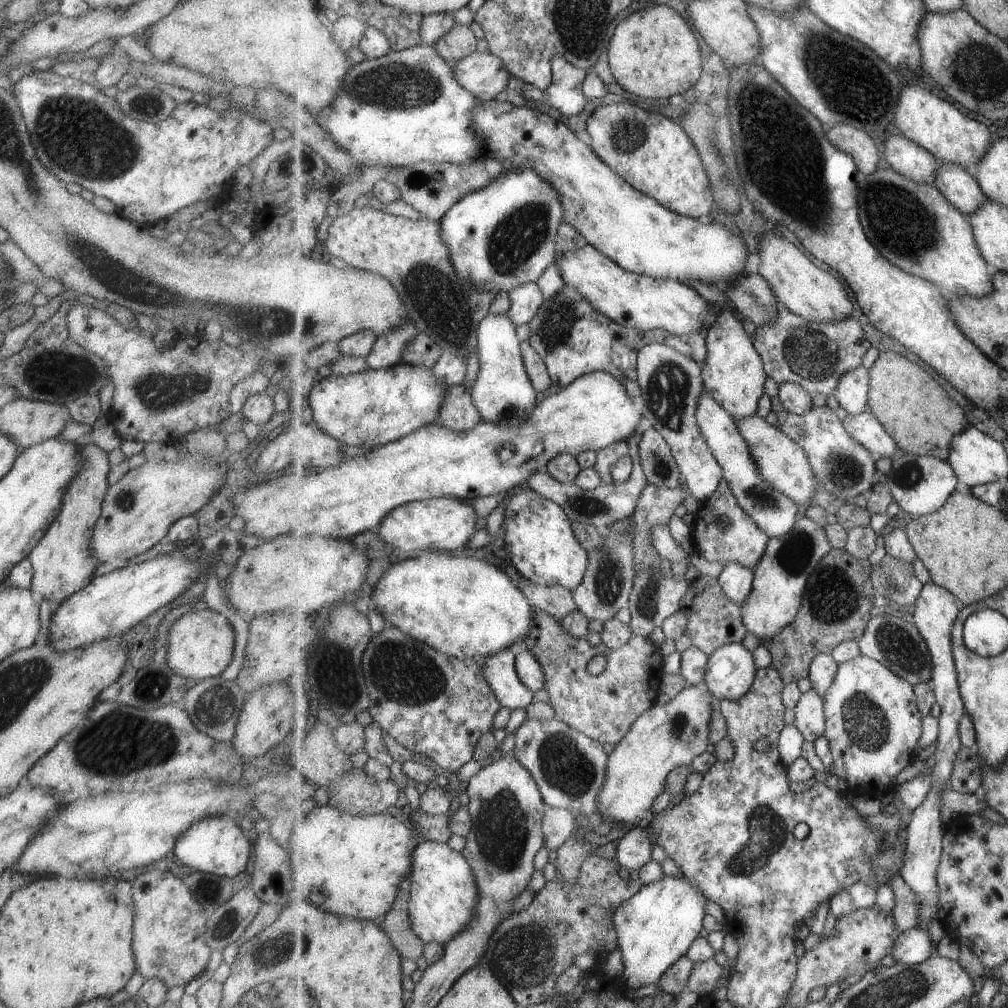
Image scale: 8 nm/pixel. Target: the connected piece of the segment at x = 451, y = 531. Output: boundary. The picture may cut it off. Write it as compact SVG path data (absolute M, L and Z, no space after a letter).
M435 497L420 501L411 501L394 508L381 524L375 534L386 543L387 547L401 549L405 552L443 551L455 552L467 547L467 542L477 530L477 513L471 502L455 497Z

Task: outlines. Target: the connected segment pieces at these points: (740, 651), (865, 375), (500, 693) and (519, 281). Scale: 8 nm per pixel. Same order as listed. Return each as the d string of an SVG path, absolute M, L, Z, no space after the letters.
M742 642L729 643L718 648L710 656L704 680L717 703L723 699L737 700L751 690L758 669L754 652L751 652Z
M859 365L839 379L834 396L847 414L861 414L869 409L870 369Z
M515 642L505 650L486 657L483 665L485 676L501 706L510 710L526 709L533 702L534 692L523 684L517 672L516 658L522 648L521 643Z
M531 167L513 168L511 172L499 170L497 178L484 189L462 198L440 220L442 238L449 247L453 264L461 278L469 279L484 293L509 295L517 287L537 282L545 269L556 262L557 230L564 220L564 204L559 193Z

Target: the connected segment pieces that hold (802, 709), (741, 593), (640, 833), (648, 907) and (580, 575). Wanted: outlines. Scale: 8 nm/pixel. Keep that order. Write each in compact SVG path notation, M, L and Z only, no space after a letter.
M810 688L802 694L795 708L793 724L804 734L806 740L815 742L826 731L826 704L824 696Z
M739 563L728 564L718 576L724 593L736 603L743 604L753 590L755 573Z
M640 824L627 829L621 838L614 841L618 865L639 871L642 866L653 861L653 844Z
M681 872L676 877L664 876L656 883L643 886L636 895L618 906L614 924L618 934L618 948L623 956L624 971L621 976L627 988L636 990L648 984L657 984L660 987L660 980L664 974L682 956L688 954L693 942L699 937L699 932L703 930L704 918L708 914L706 911L708 902L701 889Z
M530 486L517 491L506 502L501 529L505 550L523 577L538 585L563 585L573 590L584 579L590 556L573 528L572 520L560 504Z

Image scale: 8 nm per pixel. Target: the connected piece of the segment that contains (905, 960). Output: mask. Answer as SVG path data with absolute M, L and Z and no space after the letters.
M912 927L903 931L892 954L895 964L914 965L925 962L931 955L935 954L936 945L931 940L928 929Z

